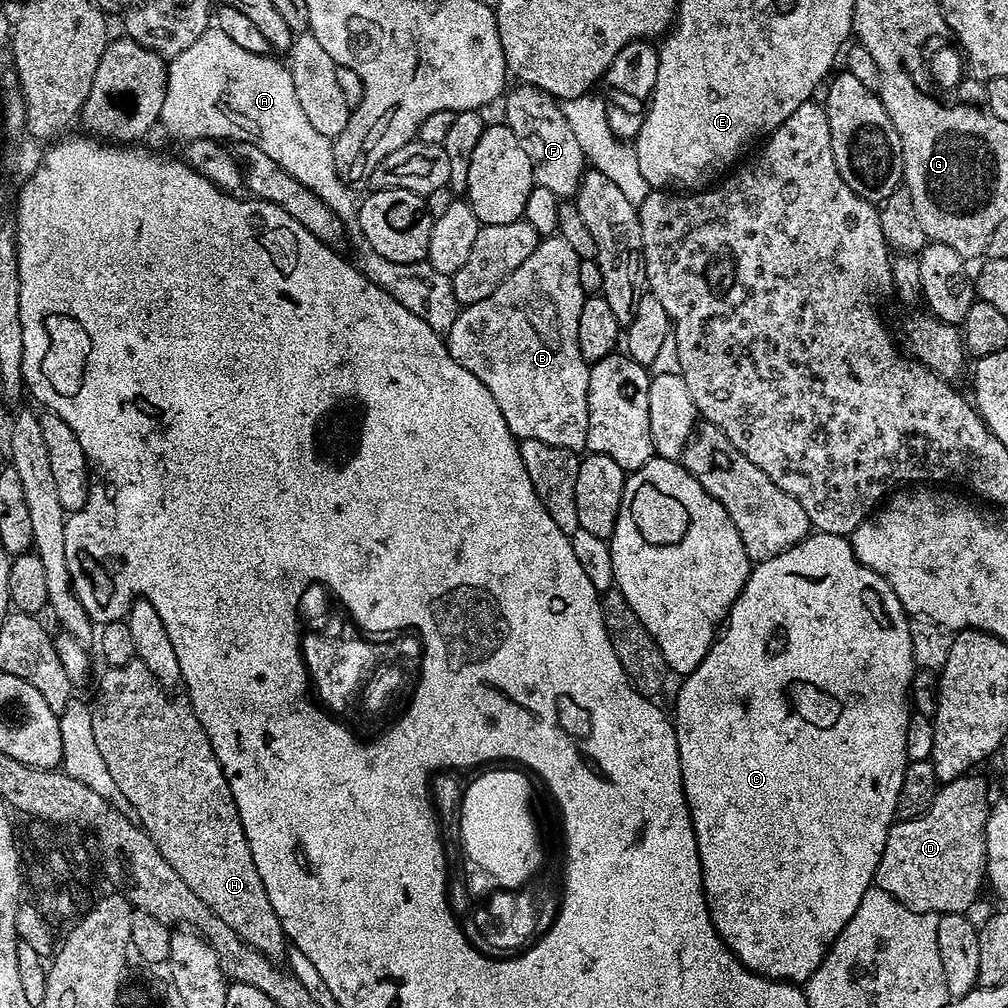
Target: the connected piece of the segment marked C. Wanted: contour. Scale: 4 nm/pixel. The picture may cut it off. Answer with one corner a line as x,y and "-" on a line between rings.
813,531
802,542
798,542
790,550
778,554
769,560
761,560
748,573
748,580
742,586
738,598
732,603
732,609
728,611
728,618
723,625
722,631
713,640
706,658
702,658
700,665
688,676
683,677
681,689
674,705
674,723
676,726
676,737
678,738
678,758
682,770
682,786
684,796
688,800
688,809
692,815
694,834
698,842
698,854
702,866
702,878
704,879
704,897
710,910
710,918
718,930
718,934
727,944
728,949
736,954
736,959
748,969
749,972
756,972
760,976
771,976
783,978
789,984
803,985
812,977
812,972
818,970
820,963
824,961
824,955
828,953
832,943
842,934
846,922
854,918
854,910
858,910
858,902
862,902
862,894
866,894
868,888
873,887
878,870
878,862
882,858
882,850
886,850
886,838
892,829
896,815
896,803
898,802
898,790
902,790
902,774
906,774
908,755
906,754
906,730
910,723
910,693
912,690
912,673
917,666
914,662
914,654
910,646
909,615
905,612
902,602
898,602
898,594
890,590
890,582
874,570
862,566
854,554
852,542
848,536
835,536
825,532

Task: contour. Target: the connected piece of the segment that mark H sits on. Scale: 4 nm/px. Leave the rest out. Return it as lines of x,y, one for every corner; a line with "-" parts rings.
132,659
125,665
117,668
108,666
104,670
105,672
100,676
100,685
96,688
96,702
94,701
91,705
94,737
99,753
102,754
103,761
106,762
106,767
110,770
115,784
123,794
126,794
127,800
134,804
140,819
140,827
154,842
154,846
158,846
162,858
166,858
166,862
170,862
170,866
174,866
178,878
182,878
182,882
186,882
186,886
190,886
190,890
194,890
194,894
198,894
198,898
202,898
202,902
206,902
206,906
210,906
212,913
218,918
222,918
222,922
226,922
226,926
230,926
230,930
234,930
234,934
238,934
238,938
242,942
254,946
254,950
258,950
266,958
277,962
283,961
286,956
286,937
278,922
278,914
274,914
274,906
270,906
270,898
266,898
266,886
262,886
262,878
258,878
258,866
254,866
254,854
250,854
250,842
246,842
246,834
242,830
234,794
230,794
230,786
226,782
222,766
210,746
210,738
206,734
206,730
202,730
202,722
198,722
198,718
194,714
192,705
188,703
187,699
180,697
179,700
178,697
172,696
176,694
170,694
169,689
165,688
163,684
157,684
154,674
140,660

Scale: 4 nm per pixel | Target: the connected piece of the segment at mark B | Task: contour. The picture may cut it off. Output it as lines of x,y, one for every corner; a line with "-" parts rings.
553,234
541,239
539,246
482,302
461,307
454,326
446,334
446,343
454,362
458,362
498,402
506,426
517,441
537,440
555,448
579,453
588,443
588,369
589,364
578,350
578,314
582,314
586,289
580,285
582,261
574,249

